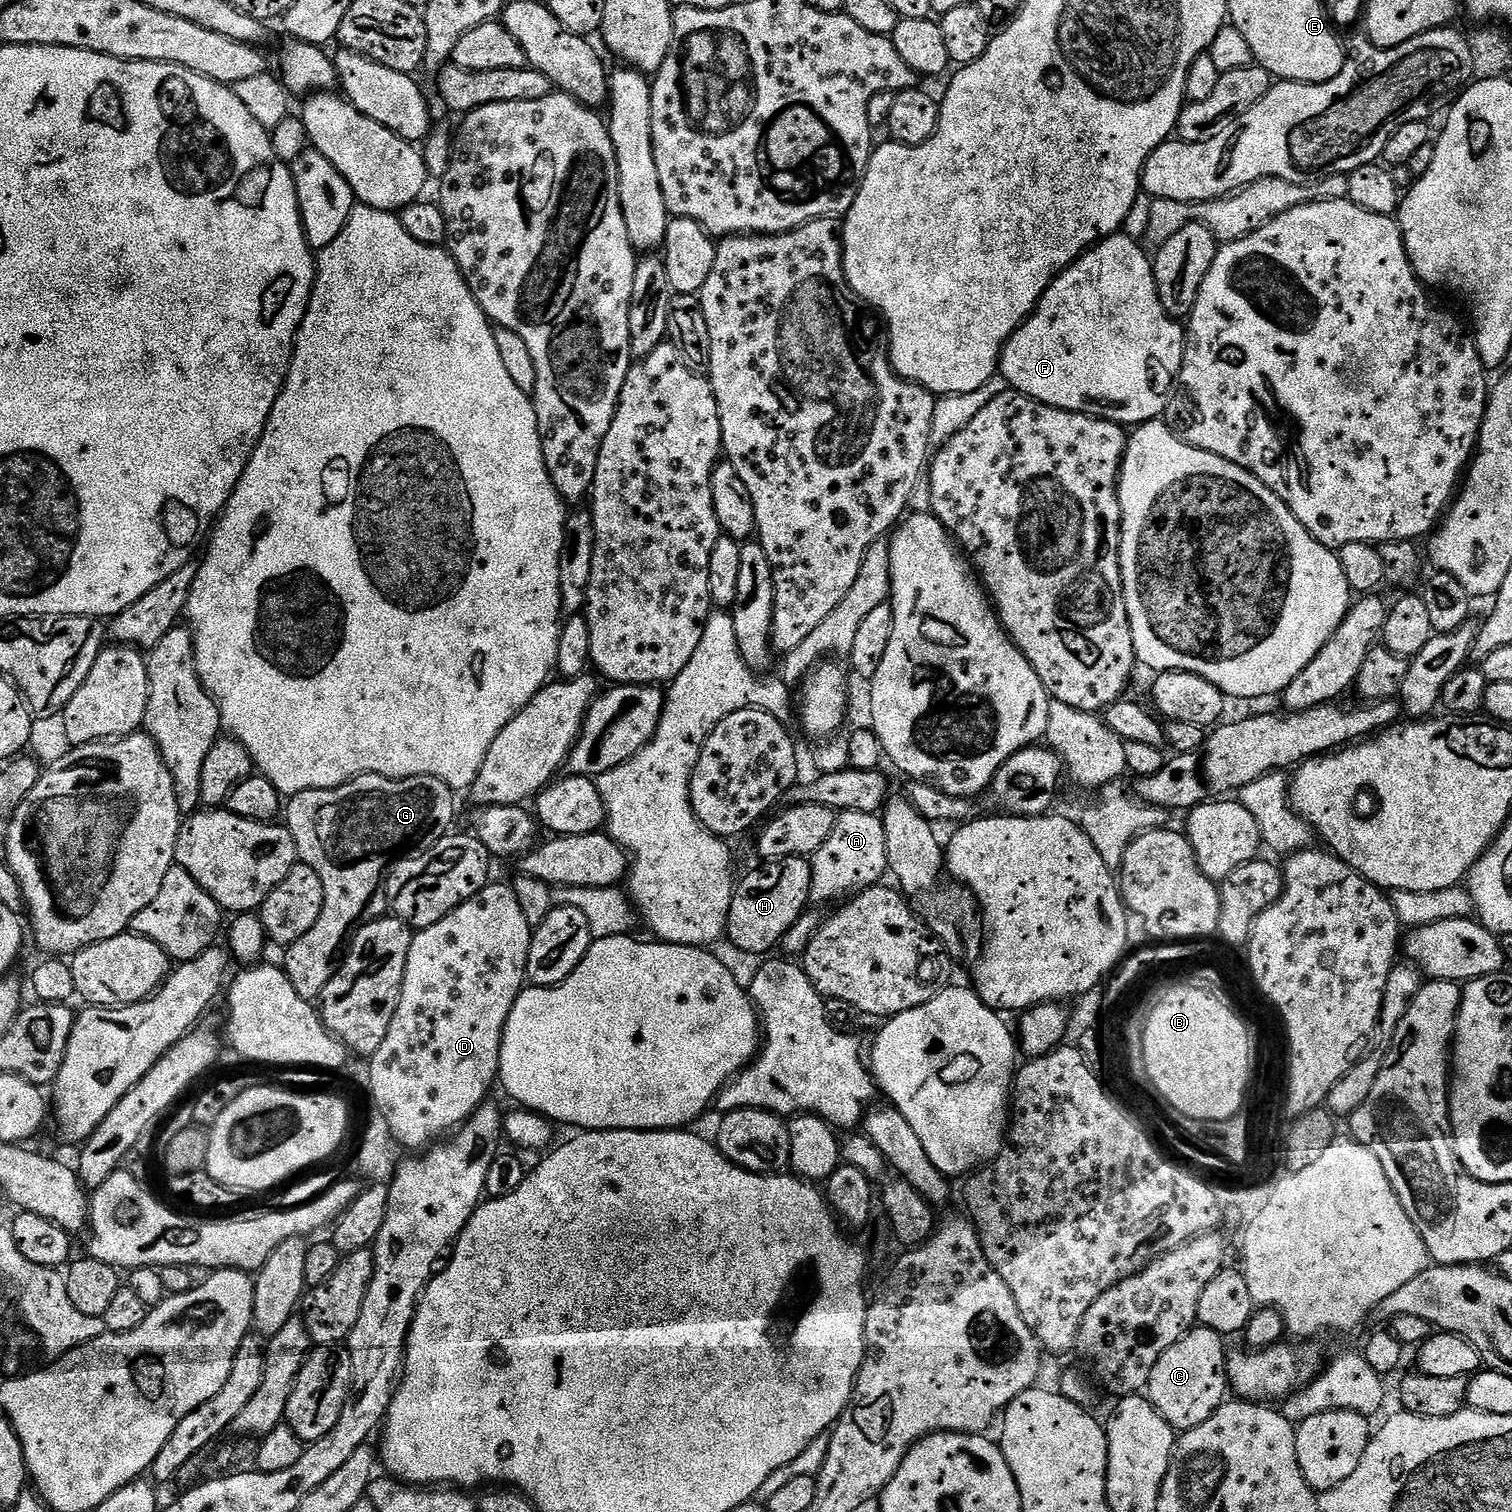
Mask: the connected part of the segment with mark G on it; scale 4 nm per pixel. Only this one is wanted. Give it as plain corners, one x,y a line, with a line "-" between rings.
356,776
337,788
299,792
286,804
286,827
296,843
296,855
322,878
324,901
318,922
298,942
283,949
284,973
304,1000
319,1001
324,987
339,970
350,937
364,924
389,911
382,881
400,854
430,850
453,831
454,790
433,776
395,780
385,776

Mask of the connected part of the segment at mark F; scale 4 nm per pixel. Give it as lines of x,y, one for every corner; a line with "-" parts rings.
1123,234
1108,236
1105,240
1088,249
1079,256
1065,272
1052,279
1052,284
1042,294
1032,315
1020,325
1020,329
1009,338
1003,352
1000,354
999,375
1006,378
1009,389
1021,392
1031,400
1042,402
1046,406
1061,408
1067,412
1084,412
1088,416
1101,416
1103,420
1113,420
1116,424
1139,426
1160,418
1167,406
1168,391
1177,383
1180,367
1184,365
1184,346
1186,343
1186,328
1179,320
1173,320
1164,312
1162,302
1158,298
1156,279
1152,273
1152,260
1149,253
1142,247
1139,239

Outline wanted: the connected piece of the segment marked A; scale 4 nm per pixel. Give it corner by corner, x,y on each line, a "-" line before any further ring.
845,809
836,817
834,832
827,842
814,852
810,858
811,866
811,898
810,902
820,904
844,894
849,895
875,887
883,875
887,875
888,859
886,858
886,838
884,821
877,813
850,811

